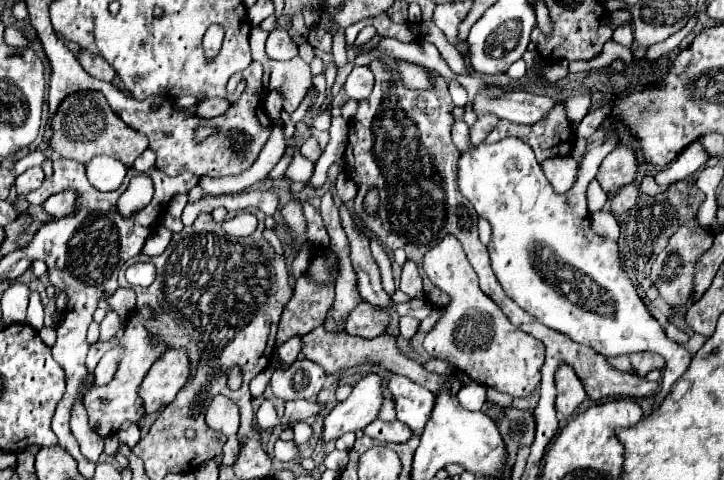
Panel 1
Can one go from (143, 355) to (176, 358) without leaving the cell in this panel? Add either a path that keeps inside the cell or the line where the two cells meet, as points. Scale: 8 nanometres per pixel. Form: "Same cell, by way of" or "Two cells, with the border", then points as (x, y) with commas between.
Two cells, with the border (147, 415), (139, 393), (140, 384), (144, 381), (152, 364), (159, 360), (169, 349)

